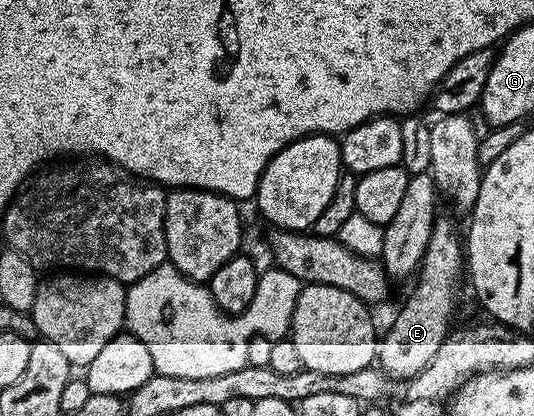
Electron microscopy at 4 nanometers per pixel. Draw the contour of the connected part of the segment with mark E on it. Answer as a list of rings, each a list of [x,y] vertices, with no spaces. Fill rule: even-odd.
[[[437,220],[434,231],[430,235],[430,243],[426,247],[426,255],[420,263],[416,286],[412,294],[404,301],[404,306],[396,313],[388,334],[383,334],[378,345],[378,368],[393,382],[403,383],[410,380],[418,371],[425,369],[438,355],[442,343],[450,335],[448,324],[452,321],[452,308],[456,305],[456,280],[466,269],[466,253],[462,248],[462,237],[456,234],[456,225],[452,221]]]

